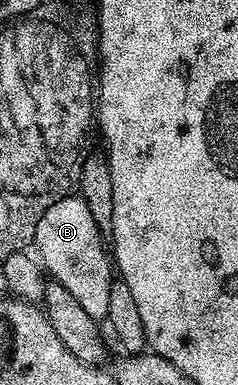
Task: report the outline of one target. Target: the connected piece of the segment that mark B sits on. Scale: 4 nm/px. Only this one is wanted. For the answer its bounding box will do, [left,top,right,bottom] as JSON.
[33,194,113,321]

